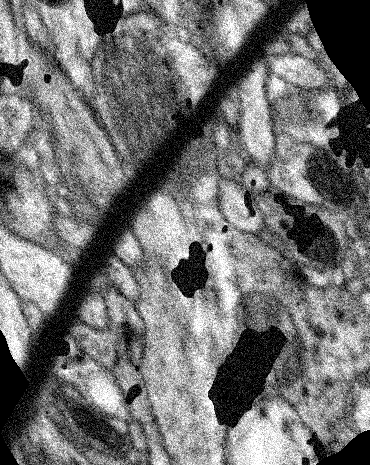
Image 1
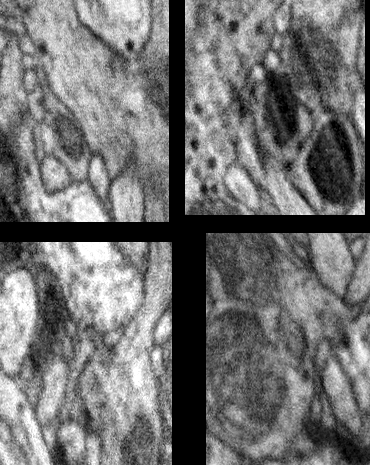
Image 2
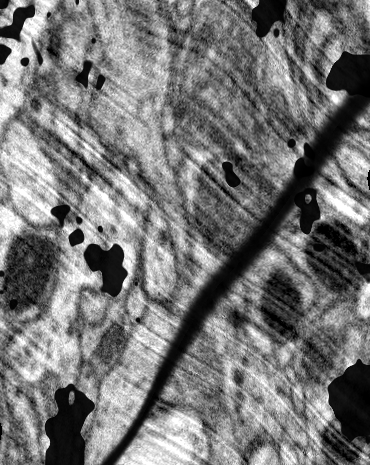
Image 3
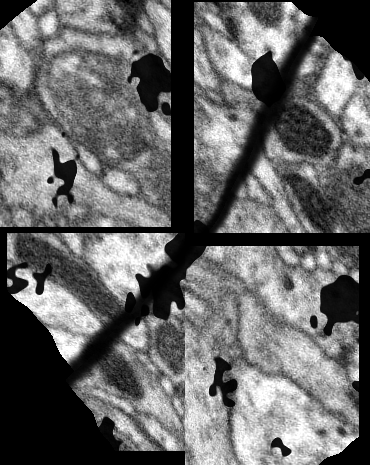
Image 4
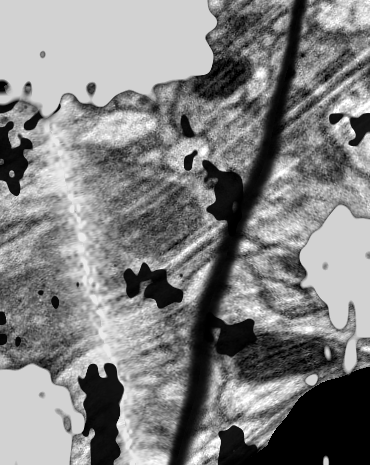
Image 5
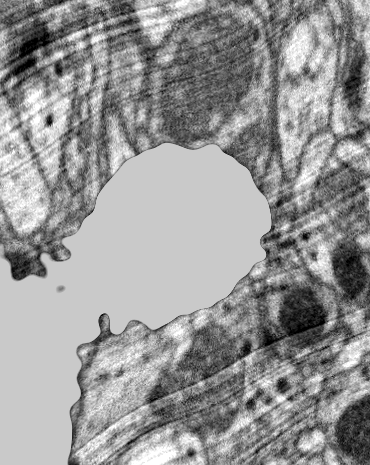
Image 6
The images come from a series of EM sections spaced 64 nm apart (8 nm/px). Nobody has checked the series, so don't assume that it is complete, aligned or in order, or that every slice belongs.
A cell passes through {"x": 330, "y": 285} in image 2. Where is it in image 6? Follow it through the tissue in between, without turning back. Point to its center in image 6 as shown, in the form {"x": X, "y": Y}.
{"x": 321, "y": 148}

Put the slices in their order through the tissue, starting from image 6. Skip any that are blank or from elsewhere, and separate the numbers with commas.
6, 1, 5, 3, 2, 4

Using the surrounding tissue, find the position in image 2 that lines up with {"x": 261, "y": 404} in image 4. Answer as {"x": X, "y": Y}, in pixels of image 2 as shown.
{"x": 119, "y": 26}

